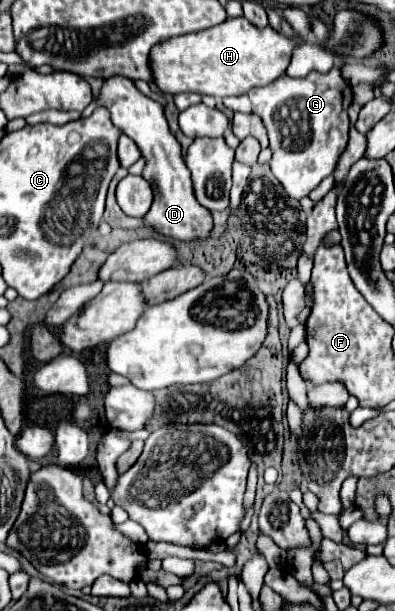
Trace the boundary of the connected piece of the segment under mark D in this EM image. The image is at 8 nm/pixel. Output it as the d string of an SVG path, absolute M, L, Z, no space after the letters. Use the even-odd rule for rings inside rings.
M125 76L107 78L101 88L99 98L93 100L83 110L81 117L89 117L96 105L105 106L109 110L111 122L137 144L137 148L141 150L141 158L145 160L145 168L143 168L141 176L151 186L155 186L155 190L153 190L155 198L153 198L151 210L143 218L143 224L163 236L179 240L179 242L193 242L193 240L209 238L209 234L213 230L213 216L209 210L205 210L195 200L189 170L181 156L181 144L177 142L177 138L171 134L171 130L167 126L163 106L159 102L151 100L149 96L141 94L135 88L135 84Z

